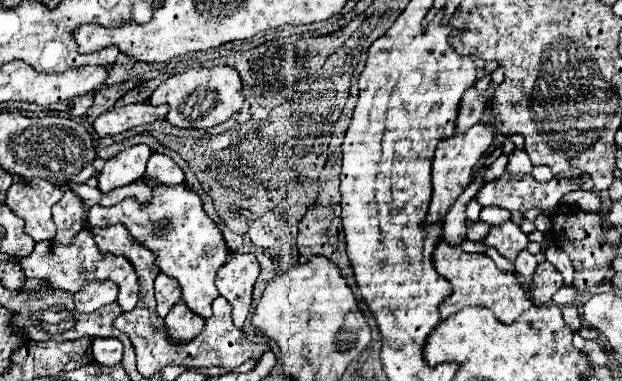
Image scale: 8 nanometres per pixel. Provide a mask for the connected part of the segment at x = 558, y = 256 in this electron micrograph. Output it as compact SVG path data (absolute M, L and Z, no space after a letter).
M555 245L548 248L544 253L546 260L554 264L562 274L564 285L572 285L575 270L567 254Z

